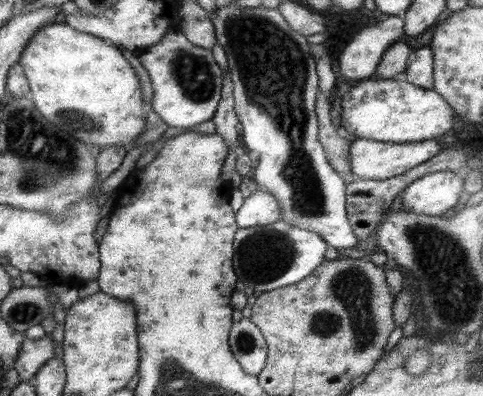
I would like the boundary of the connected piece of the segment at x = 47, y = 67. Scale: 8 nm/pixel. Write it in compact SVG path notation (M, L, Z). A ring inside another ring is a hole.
M55 23L41 26L37 34L33 34L18 62L30 86L29 98L50 124L69 136L82 140L89 147L95 145L102 149L119 145L128 150L133 148L135 139L145 131L146 120L141 111L141 82L122 52L115 47L102 38L74 30L66 23Z

